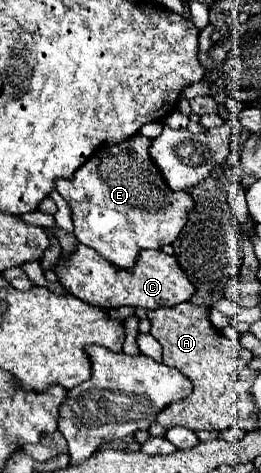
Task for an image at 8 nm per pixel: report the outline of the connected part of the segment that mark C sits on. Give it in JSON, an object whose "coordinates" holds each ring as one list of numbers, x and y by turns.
{"coordinates":[[79,244,75,254,71,254,67,260,59,260,55,272,59,274,61,284,73,296,77,296,87,304,105,306,105,308,119,308,119,306,133,306,133,308,141,306,145,310,171,308,191,300,191,296,195,294,195,286,179,266,177,258,161,250,143,250,139,262,133,268,125,270,113,266,111,262,101,258,95,250]]}

